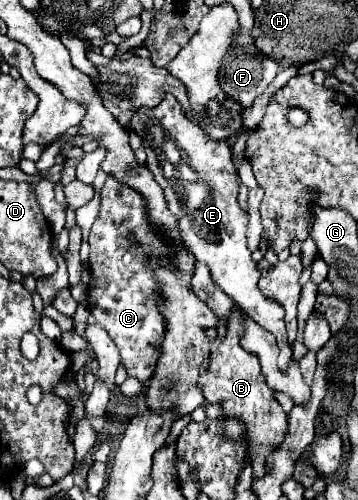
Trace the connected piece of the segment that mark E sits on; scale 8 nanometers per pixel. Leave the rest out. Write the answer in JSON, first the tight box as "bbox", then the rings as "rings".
{"bbox":[131,98,293,372],"rings":[[[163,98],[163,102],[153,110],[149,110],[149,108],[137,110],[131,118],[131,128],[143,138],[143,146],[145,146],[145,152],[147,152],[147,168],[151,168],[155,180],[165,190],[169,210],[179,220],[183,242],[193,252],[195,260],[209,266],[215,284],[221,286],[223,292],[243,312],[247,312],[247,316],[251,316],[261,328],[265,328],[267,332],[271,332],[277,338],[277,344],[279,344],[279,350],[281,350],[279,352],[279,370],[287,372],[289,364],[293,360],[293,354],[291,354],[291,348],[289,348],[289,342],[287,342],[287,330],[285,330],[285,322],[283,322],[285,312],[283,312],[283,306],[279,302],[263,296],[257,288],[261,270],[253,262],[251,250],[247,248],[247,212],[237,202],[239,178],[237,178],[237,172],[235,172],[233,162],[231,162],[229,144],[225,140],[207,140],[207,134],[197,124],[193,124],[191,120],[185,118],[185,114],[183,114],[183,110],[181,110],[181,106],[175,98]]]}

